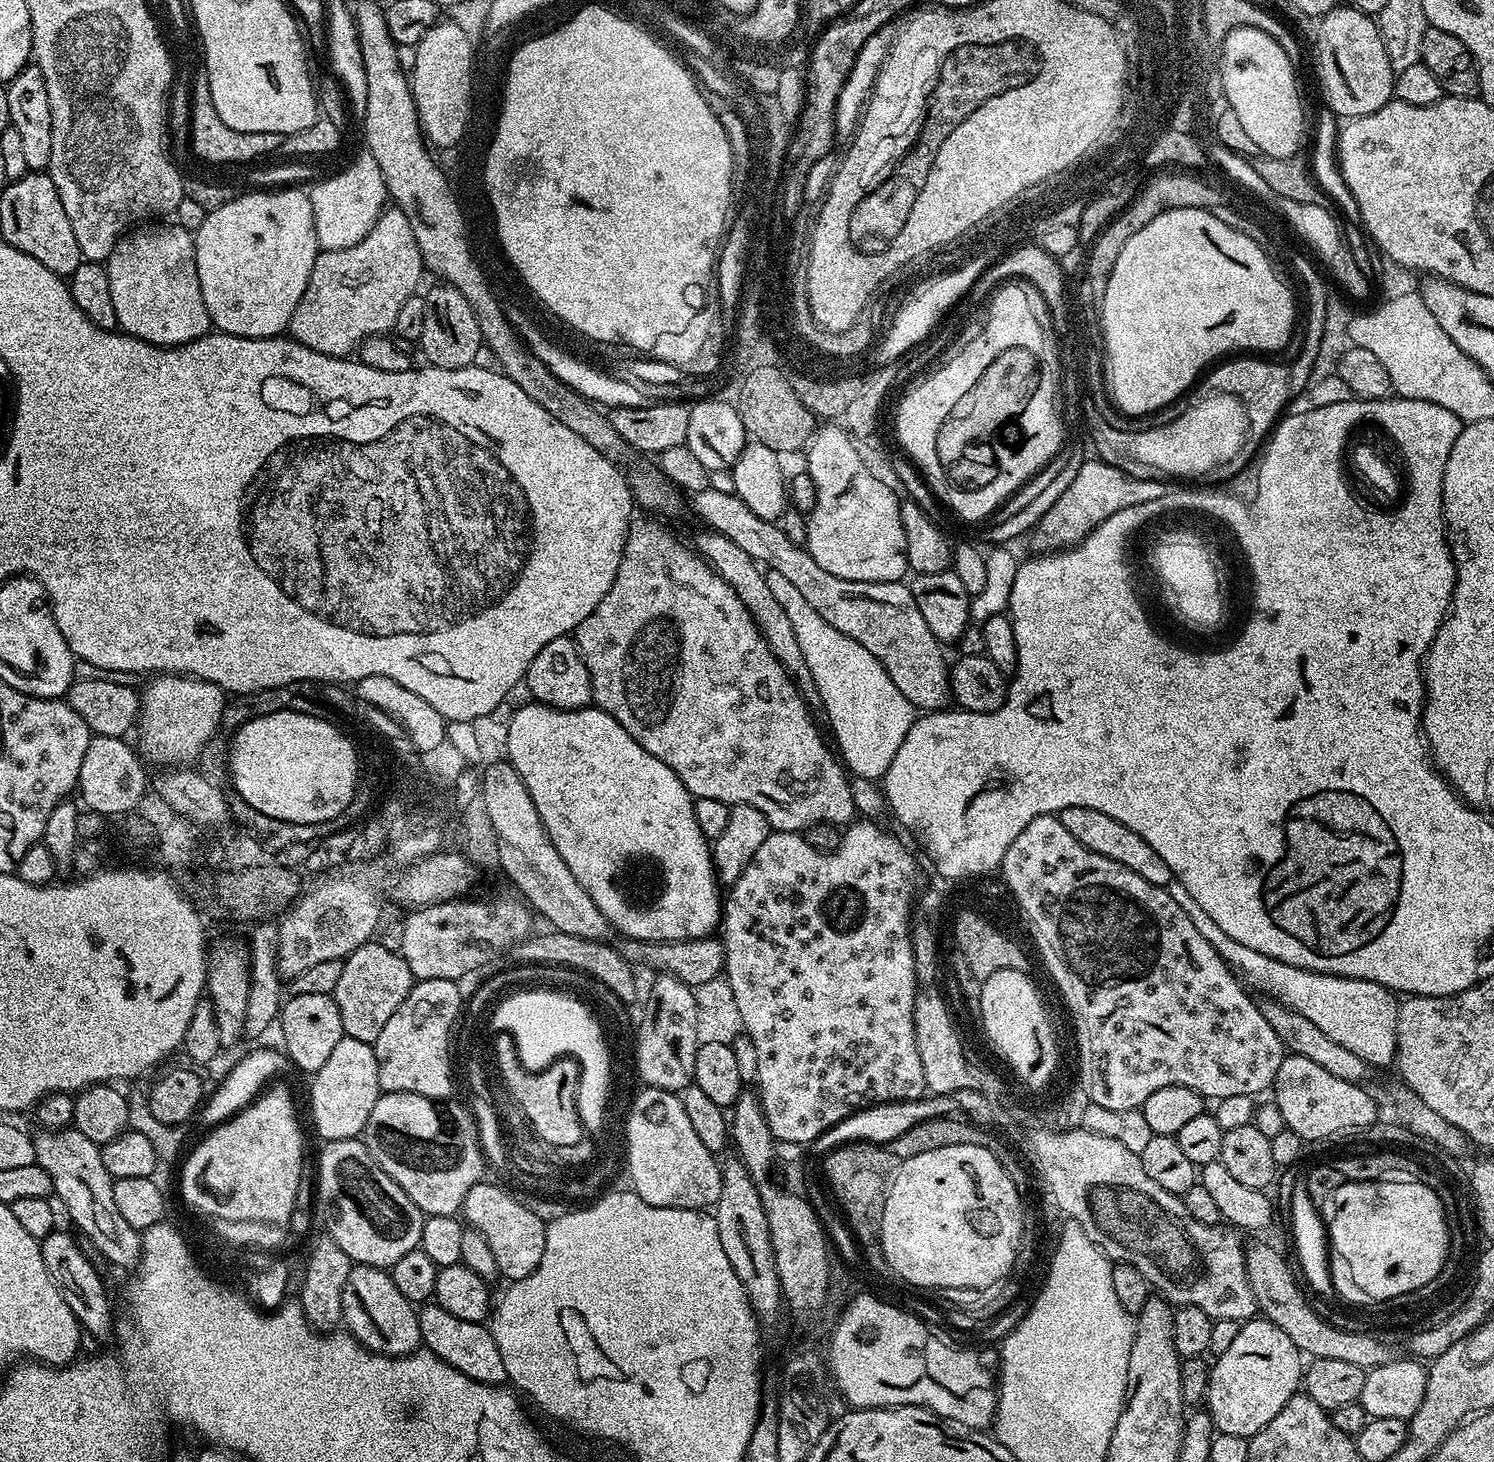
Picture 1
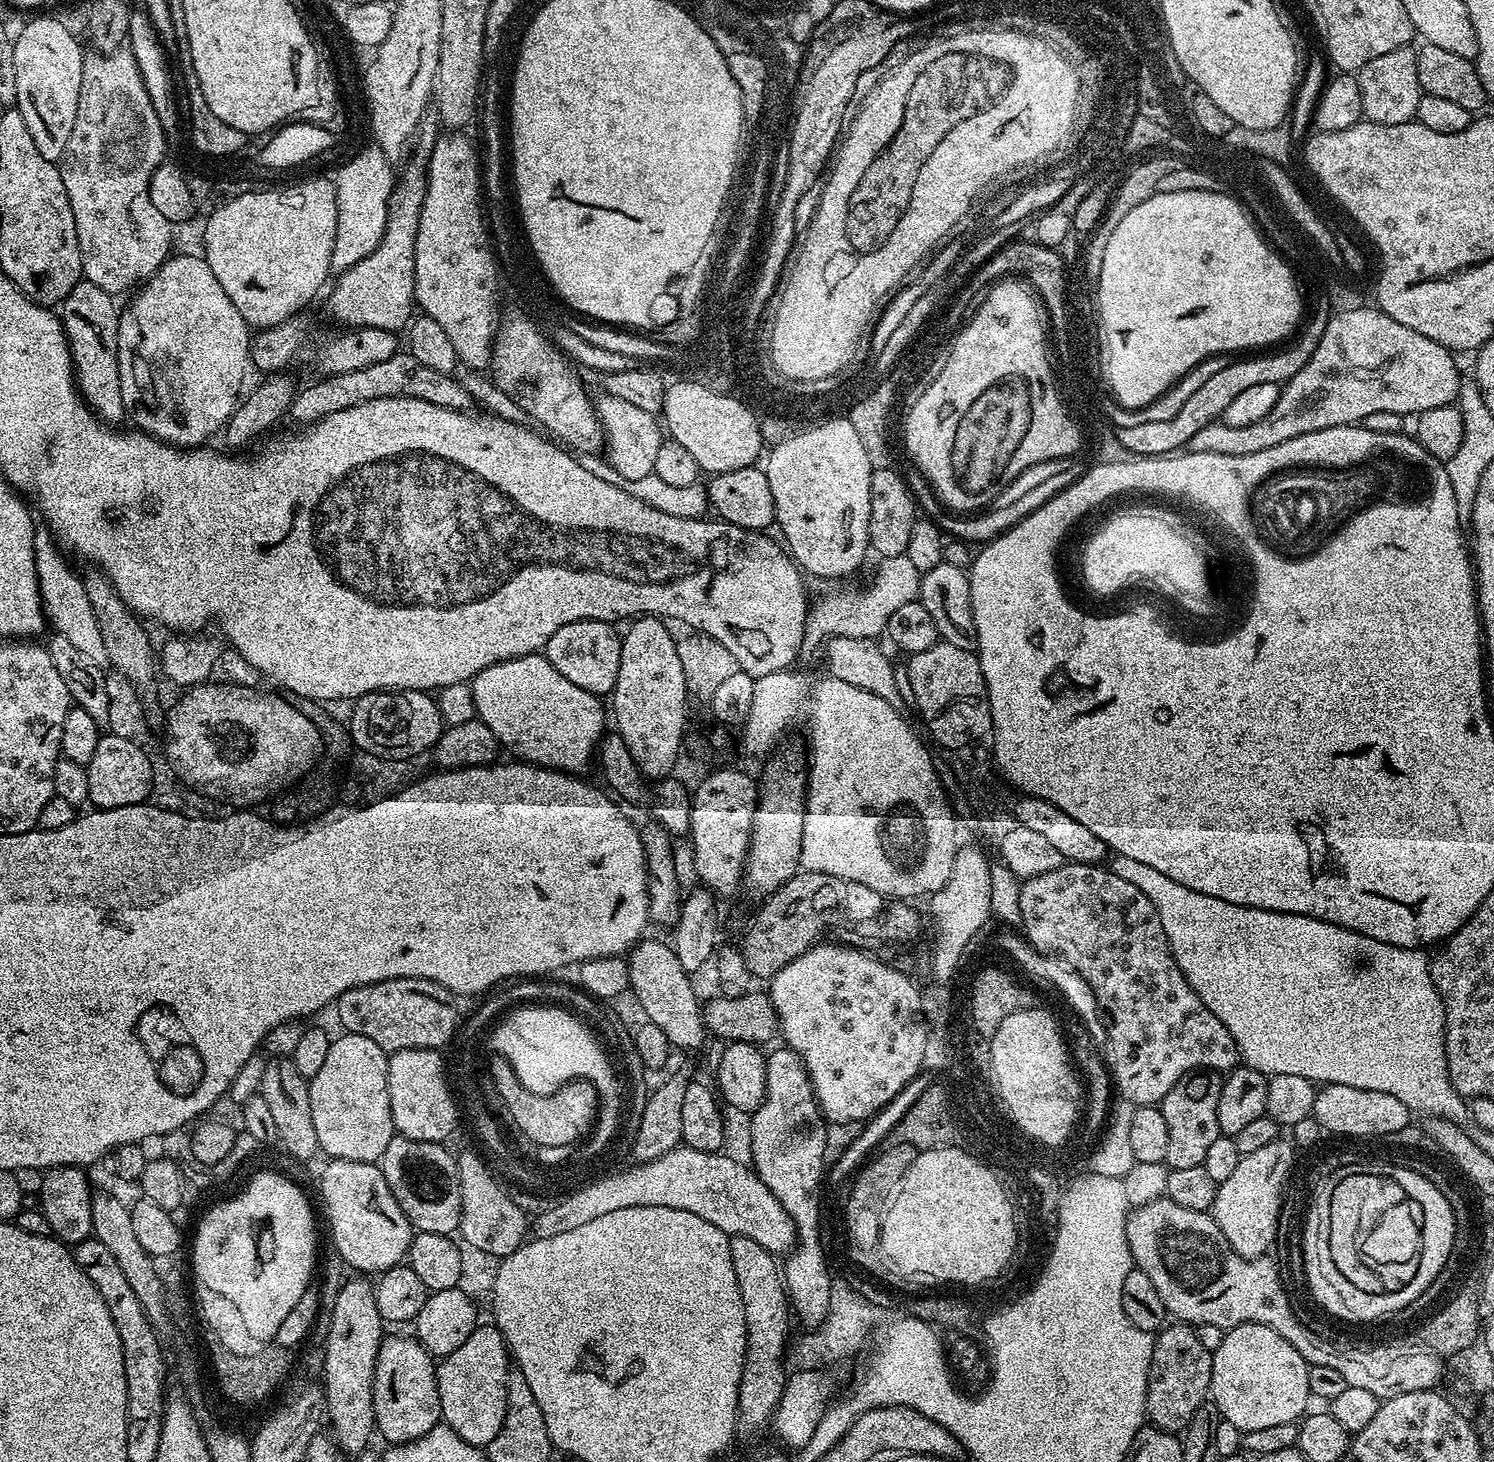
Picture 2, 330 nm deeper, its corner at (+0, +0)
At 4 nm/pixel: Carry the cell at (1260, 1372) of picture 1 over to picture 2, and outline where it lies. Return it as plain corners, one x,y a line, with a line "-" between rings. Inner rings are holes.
1239,1324
1237,1328
1227,1329
1222,1346
1218,1346
1212,1356
1211,1403
1216,1405
1221,1417
1238,1426
1241,1433
1290,1424
1305,1415
1310,1401
1310,1366
1302,1354
1298,1354
1282,1334
1270,1330
1270,1326

